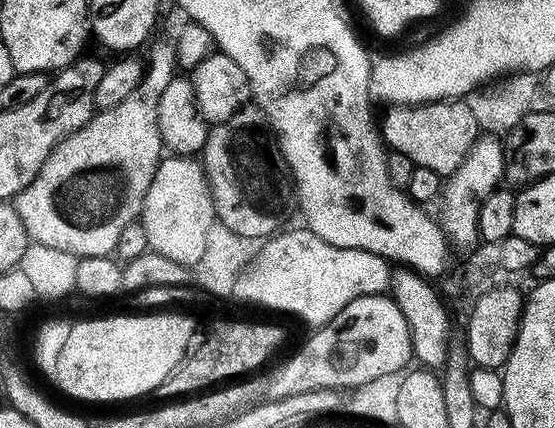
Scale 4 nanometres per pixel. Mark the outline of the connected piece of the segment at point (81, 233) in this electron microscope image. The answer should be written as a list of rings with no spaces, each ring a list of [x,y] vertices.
[[[156,76],[147,88],[133,96],[133,100],[114,107],[101,120],[72,129],[65,144],[51,149],[47,159],[39,165],[39,171],[19,189],[19,211],[25,216],[31,234],[40,247],[60,250],[68,258],[76,260],[106,255],[114,251],[117,240],[121,240],[121,232],[146,215],[153,184],[168,157],[165,132],[161,128],[167,83],[166,77]]]

